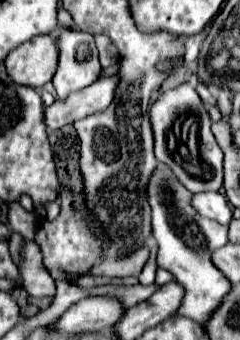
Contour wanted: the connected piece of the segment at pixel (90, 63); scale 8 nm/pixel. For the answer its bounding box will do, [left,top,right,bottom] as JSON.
[53,29,101,99]

